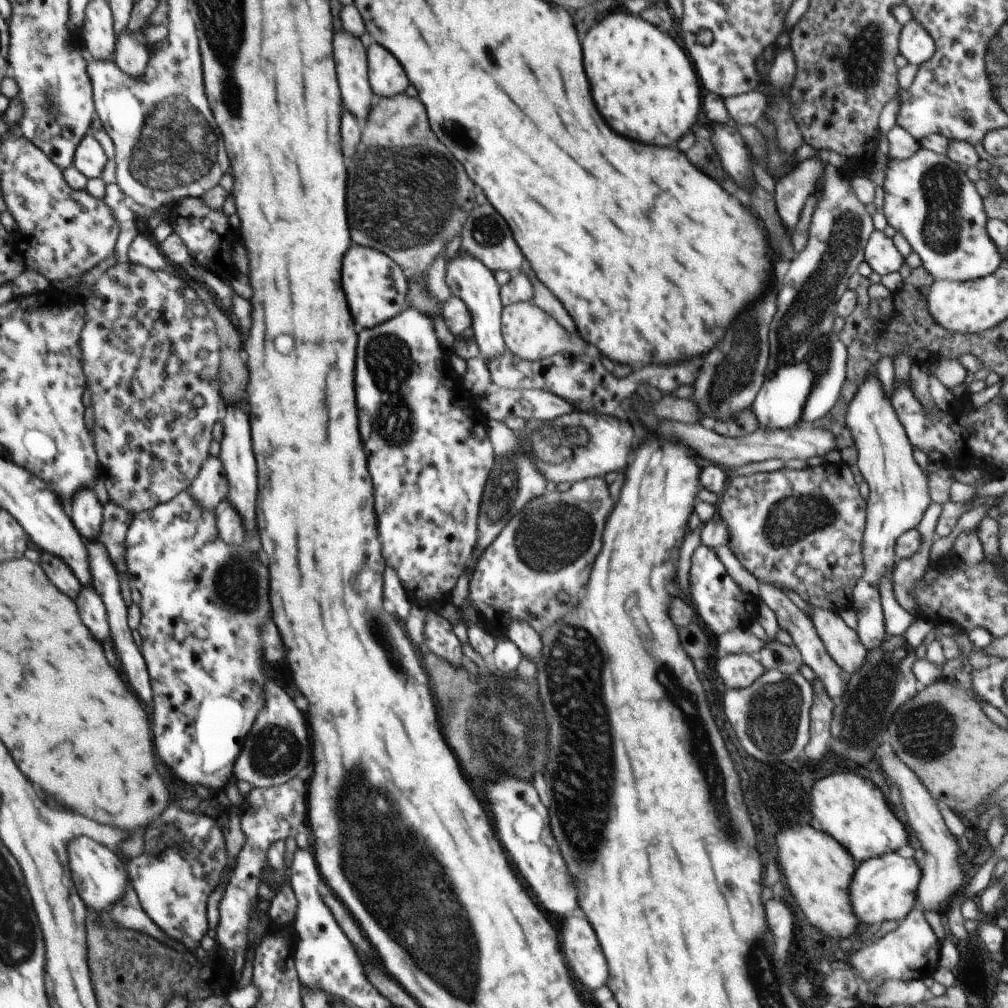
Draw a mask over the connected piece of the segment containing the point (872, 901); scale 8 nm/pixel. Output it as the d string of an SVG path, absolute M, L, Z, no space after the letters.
M890 853L857 864L850 884L850 904L861 926L879 926L886 920L904 920L919 904L920 880L922 868L914 857L904 858Z

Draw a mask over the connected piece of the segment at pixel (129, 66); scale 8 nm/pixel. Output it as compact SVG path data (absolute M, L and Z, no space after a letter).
M124 28L116 38L115 63L122 69L122 72L130 76L142 78L149 60L149 46L142 42L140 31L130 32Z

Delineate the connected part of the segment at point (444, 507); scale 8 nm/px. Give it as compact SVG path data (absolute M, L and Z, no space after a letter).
M406 308L392 320L378 324L377 327L362 330L358 334L358 352L356 352L356 404L358 404L358 418L360 418L358 430L362 436L364 448L366 448L368 470L370 470L370 476L374 482L374 508L376 508L376 516L378 516L378 534L380 534L380 542L382 542L382 556L384 556L386 564L397 572L409 601L430 607L436 613L441 608L433 608L434 604L428 604L428 602L434 600L436 604L442 604L442 606L450 604L454 587L467 569L468 562L473 558L473 551L478 540L477 520L481 511L484 487L495 459L494 448L488 438L488 432L484 424L478 422L480 406L477 397L471 393L458 394L460 382L461 378L450 364L449 351L436 337L433 320L429 320L426 314L418 312L416 308Z

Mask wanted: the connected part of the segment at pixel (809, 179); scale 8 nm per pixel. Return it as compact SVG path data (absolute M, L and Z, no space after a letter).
M808 158L775 181L774 198L782 222L792 228L800 222L801 212L810 194L816 192L816 184L823 176L826 163L821 158Z

